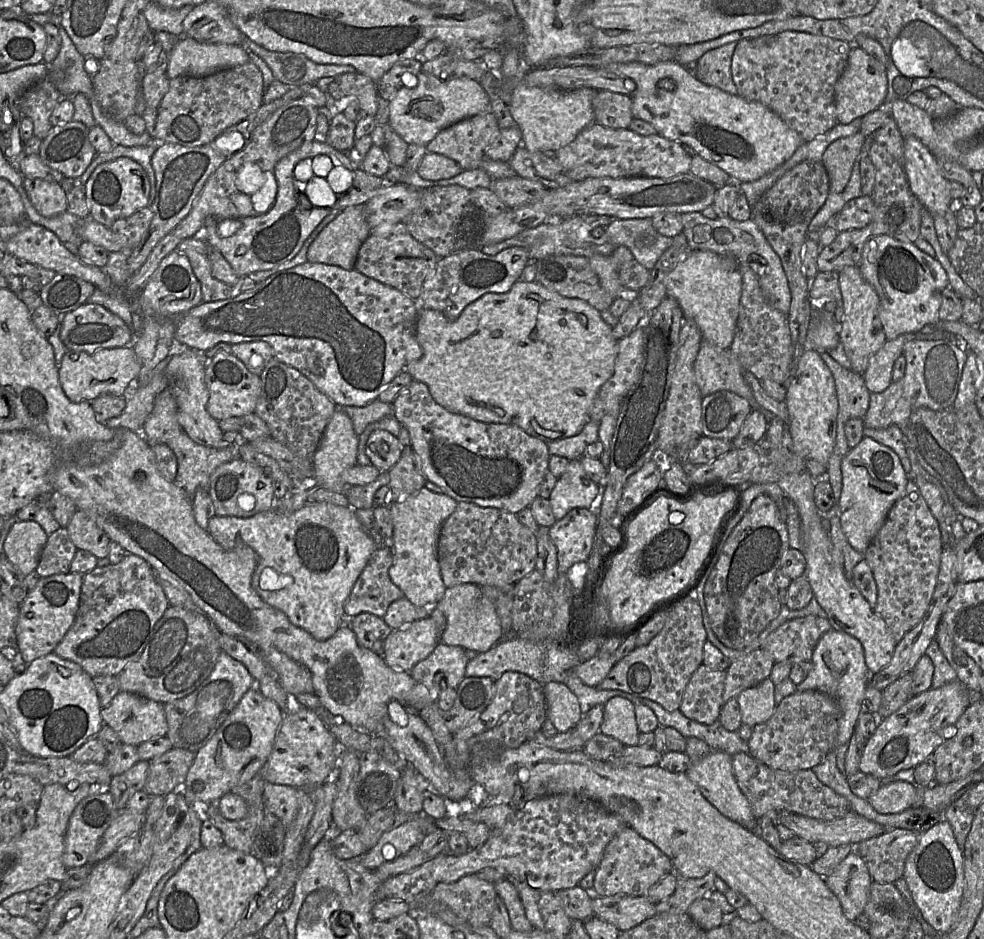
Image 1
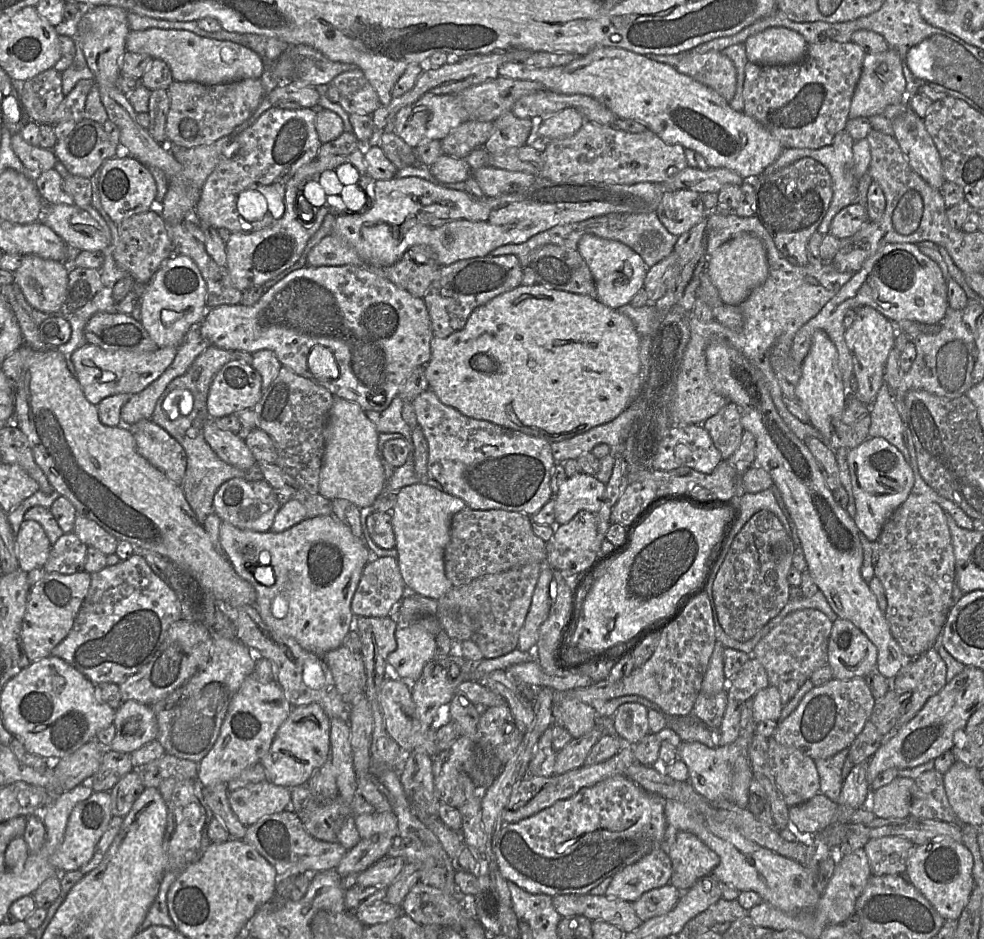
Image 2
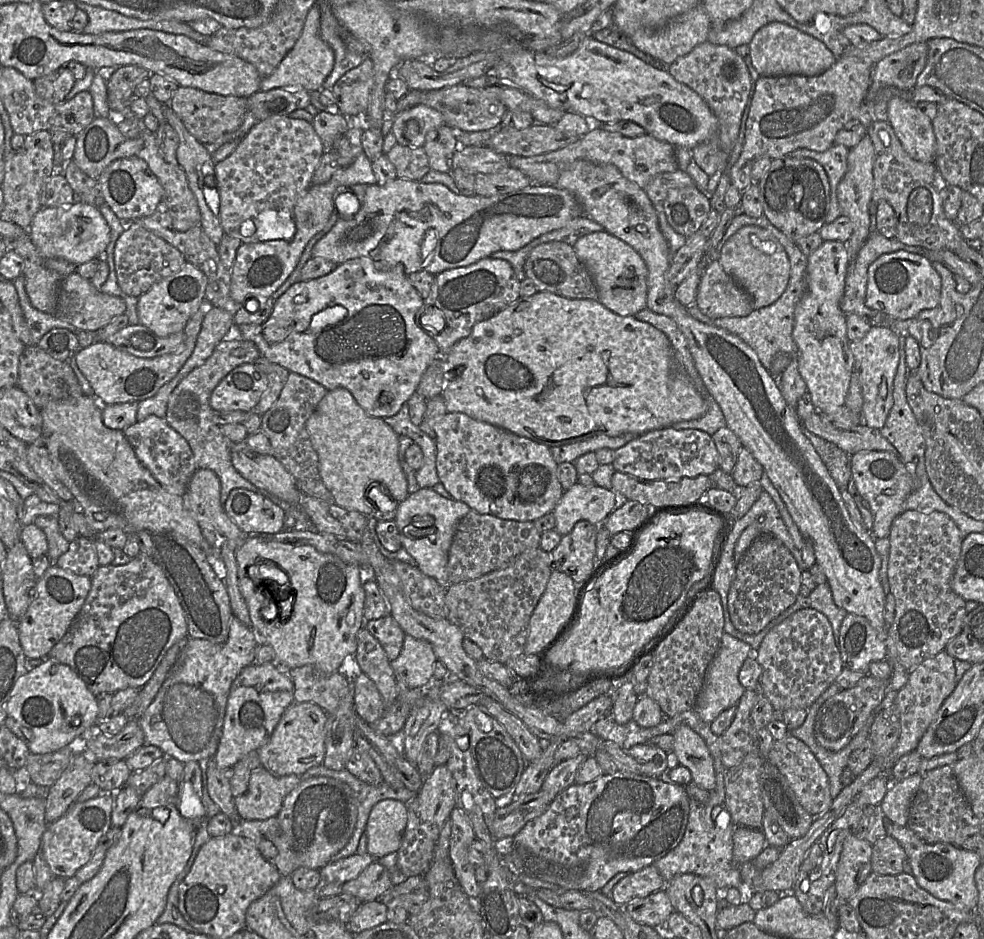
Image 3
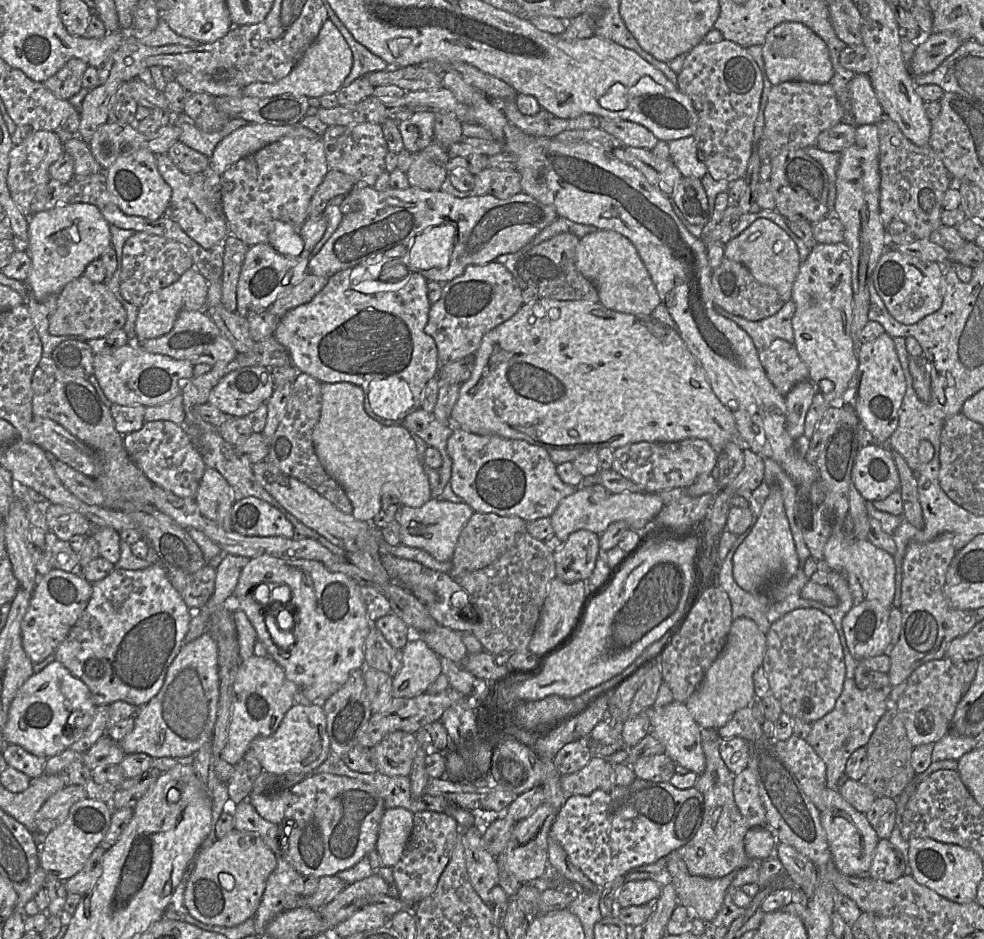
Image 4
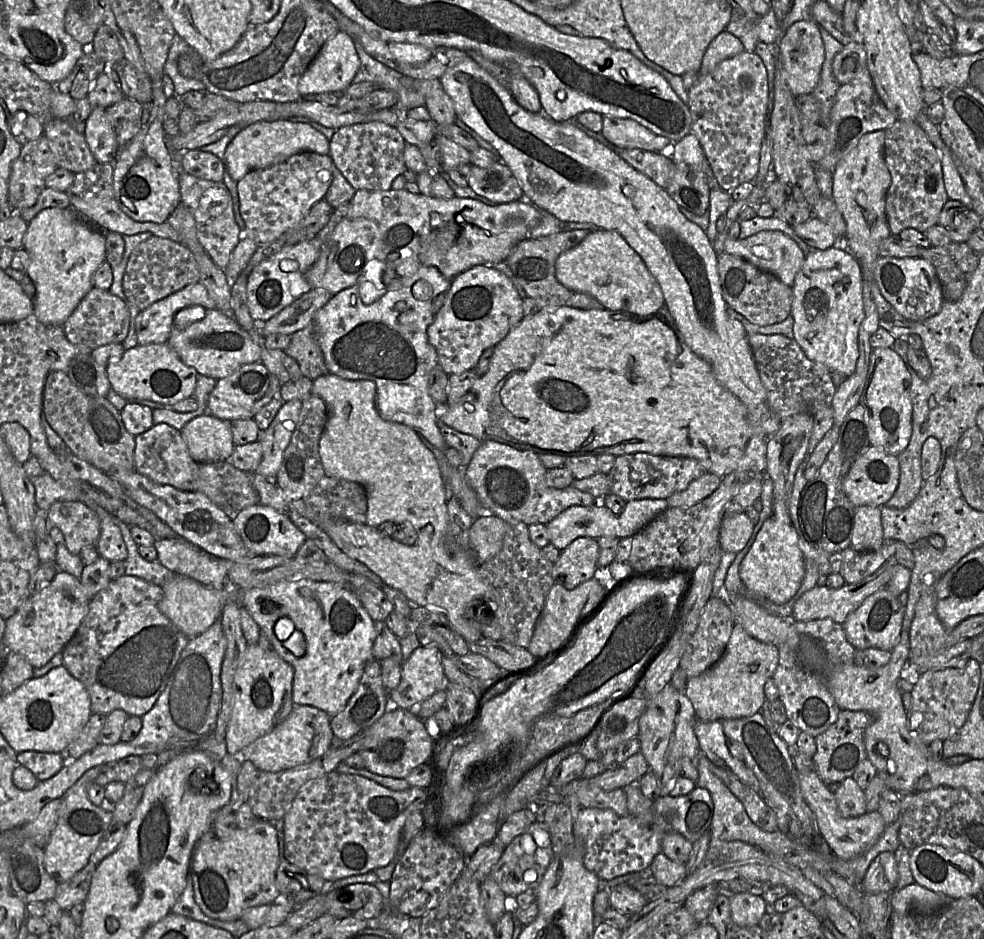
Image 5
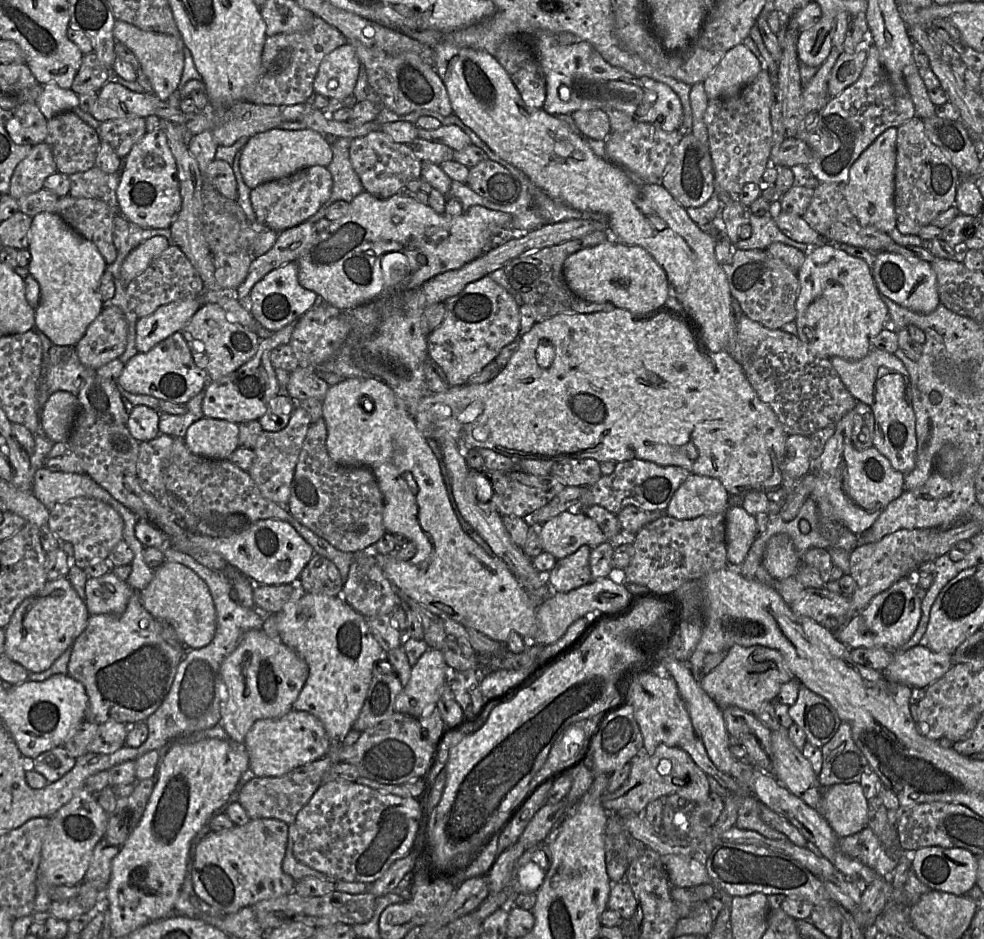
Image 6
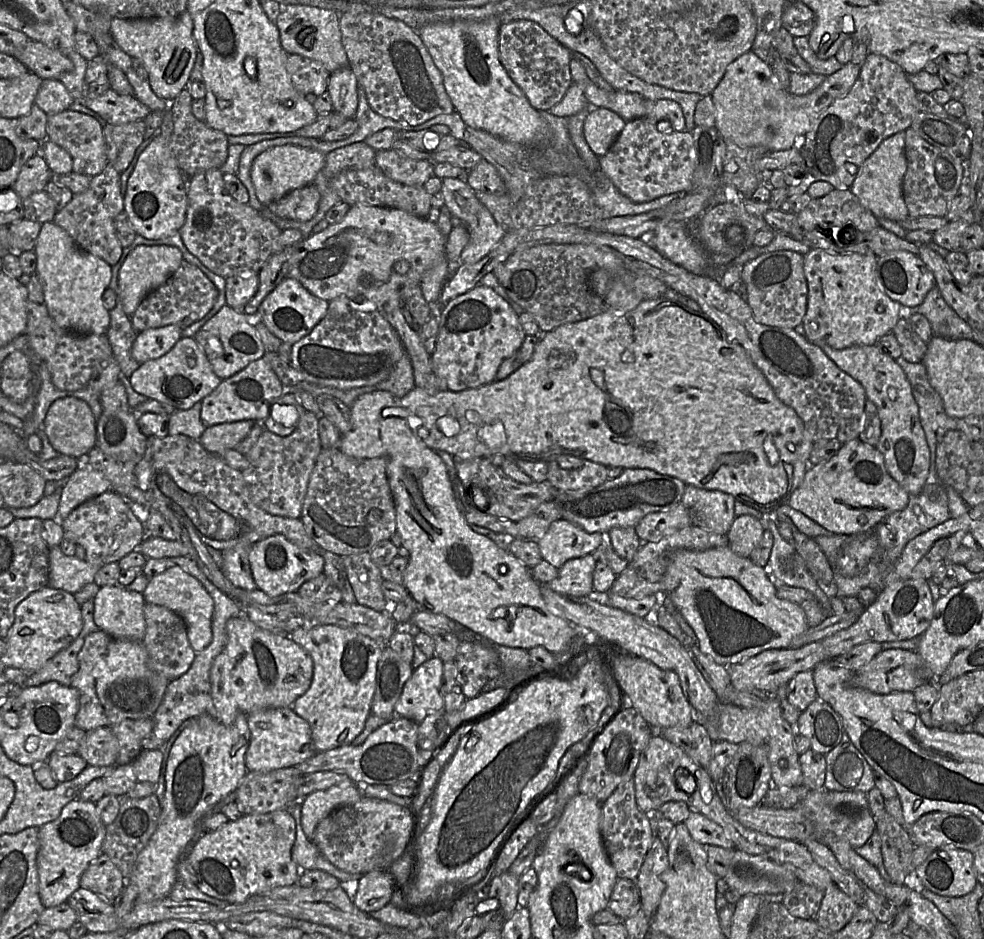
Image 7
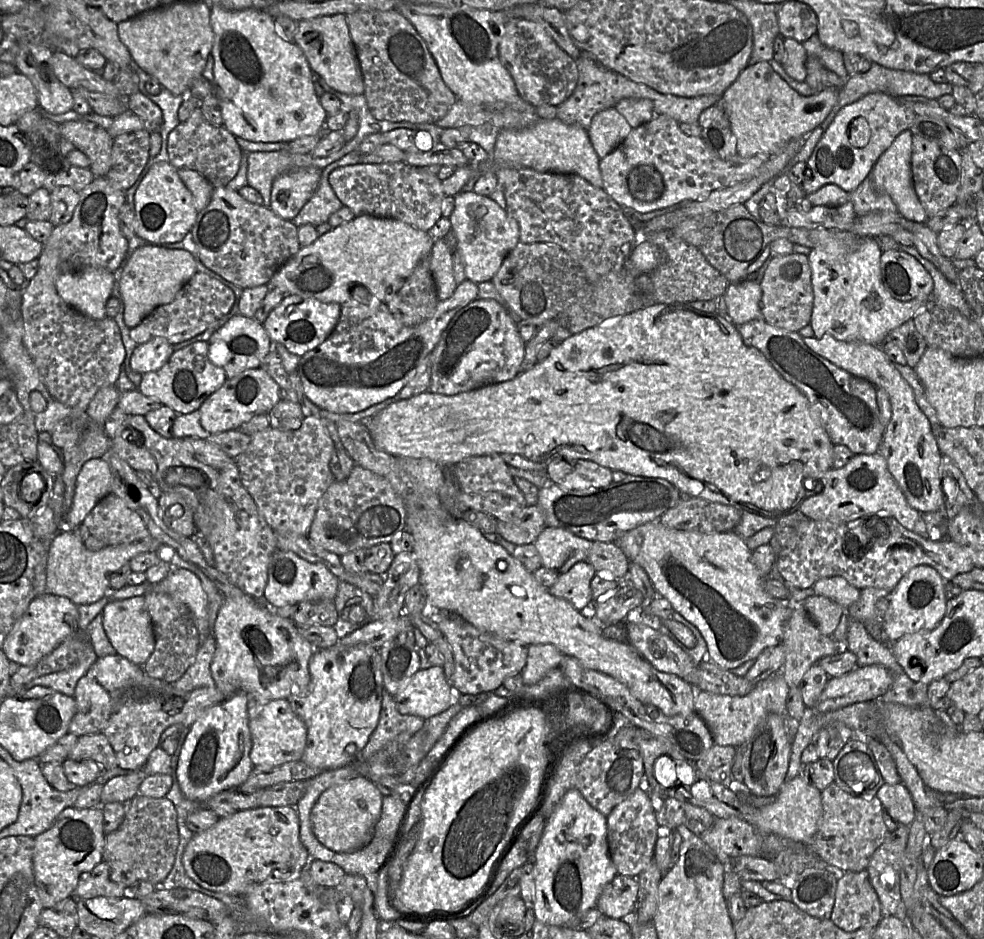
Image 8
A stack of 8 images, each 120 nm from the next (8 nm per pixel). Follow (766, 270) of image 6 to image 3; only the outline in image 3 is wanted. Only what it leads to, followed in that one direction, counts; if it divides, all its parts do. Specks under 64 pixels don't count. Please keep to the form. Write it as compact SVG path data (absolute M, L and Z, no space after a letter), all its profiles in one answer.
M714 259L704 269L694 304L712 319L743 317L756 310L752 297Z

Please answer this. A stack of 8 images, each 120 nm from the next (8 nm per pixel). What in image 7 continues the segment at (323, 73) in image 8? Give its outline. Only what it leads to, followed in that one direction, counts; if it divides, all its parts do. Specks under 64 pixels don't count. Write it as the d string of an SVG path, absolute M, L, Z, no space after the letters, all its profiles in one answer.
M287 5L282 6L275 24L279 30L281 45L288 54L298 54L319 61L331 74L349 66L342 44L339 20L340 14L333 10L309 5Z

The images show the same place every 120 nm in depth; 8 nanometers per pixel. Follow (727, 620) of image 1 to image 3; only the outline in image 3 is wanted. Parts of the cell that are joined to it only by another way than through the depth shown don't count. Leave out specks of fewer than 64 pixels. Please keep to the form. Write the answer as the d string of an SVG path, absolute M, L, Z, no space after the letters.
M771 534L757 537L736 565L735 578L728 592L728 611L734 627L744 634L757 634L788 607L794 604L799 594L801 570L790 551Z

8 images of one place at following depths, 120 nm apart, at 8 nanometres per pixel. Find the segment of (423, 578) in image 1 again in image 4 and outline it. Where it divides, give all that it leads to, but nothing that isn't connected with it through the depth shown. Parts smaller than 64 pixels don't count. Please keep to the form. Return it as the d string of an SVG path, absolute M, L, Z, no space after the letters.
M432 498L420 507L399 506L400 542L404 546L422 549L440 562L451 561L461 531L474 510L465 502L453 503Z

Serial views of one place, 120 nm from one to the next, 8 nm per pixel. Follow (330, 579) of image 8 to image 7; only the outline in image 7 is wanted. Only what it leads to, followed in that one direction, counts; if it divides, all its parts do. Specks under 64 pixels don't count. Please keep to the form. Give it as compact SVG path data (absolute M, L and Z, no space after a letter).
M273 535L252 544L249 563L257 588L271 597L297 592L304 582L319 576L324 570L321 555L297 547L282 535Z

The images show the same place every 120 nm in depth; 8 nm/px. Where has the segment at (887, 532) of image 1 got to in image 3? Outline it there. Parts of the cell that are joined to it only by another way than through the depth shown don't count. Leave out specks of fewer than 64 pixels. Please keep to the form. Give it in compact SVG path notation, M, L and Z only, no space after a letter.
M906 510L893 521L888 538L890 553L887 575L890 591L895 598L895 617L892 625L888 627L886 659L890 665L898 662L909 672L924 660L945 650L948 642L962 630L968 612L967 605L966 601L954 592L952 577L963 536L955 522L945 513Z

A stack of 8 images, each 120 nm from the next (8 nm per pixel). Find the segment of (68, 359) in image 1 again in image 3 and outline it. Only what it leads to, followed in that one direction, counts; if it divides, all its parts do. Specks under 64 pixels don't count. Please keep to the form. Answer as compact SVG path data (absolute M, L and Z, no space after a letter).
M204 299L183 329L182 346L173 353L154 358L140 358L119 350L108 342L95 341L81 348L74 356L78 369L85 376L103 406L120 403L138 403L153 397L158 390L172 380L191 356L205 314L211 304Z

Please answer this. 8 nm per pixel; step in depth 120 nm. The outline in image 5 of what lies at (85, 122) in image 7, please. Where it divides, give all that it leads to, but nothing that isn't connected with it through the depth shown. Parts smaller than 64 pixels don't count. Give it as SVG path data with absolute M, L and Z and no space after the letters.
M53 118L44 123L44 136L56 158L57 167L76 174L97 164L84 134L77 132L67 119Z

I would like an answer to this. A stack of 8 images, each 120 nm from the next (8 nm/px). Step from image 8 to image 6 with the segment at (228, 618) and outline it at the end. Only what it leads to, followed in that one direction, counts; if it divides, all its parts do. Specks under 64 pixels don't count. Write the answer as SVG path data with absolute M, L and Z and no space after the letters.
M261 629L244 633L237 648L221 664L220 674L225 685L221 727L230 740L244 743L248 731L256 721L280 718L293 709L293 703L308 678L309 667L294 650L281 641L271 639Z

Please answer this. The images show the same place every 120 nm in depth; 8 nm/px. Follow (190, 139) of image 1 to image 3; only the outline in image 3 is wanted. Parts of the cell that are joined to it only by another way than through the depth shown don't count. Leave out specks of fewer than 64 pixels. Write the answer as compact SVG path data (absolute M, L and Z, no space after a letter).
M179 86L169 107L181 119L186 129L203 145L218 140L223 135L236 131L248 112L248 98L223 96L196 88Z

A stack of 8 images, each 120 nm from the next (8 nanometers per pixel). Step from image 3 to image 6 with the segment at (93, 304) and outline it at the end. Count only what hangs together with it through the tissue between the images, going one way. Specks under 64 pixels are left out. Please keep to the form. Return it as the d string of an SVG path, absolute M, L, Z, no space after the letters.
M105 302L100 314L75 345L80 362L87 368L97 370L120 358L126 348L127 333L128 325L123 311Z

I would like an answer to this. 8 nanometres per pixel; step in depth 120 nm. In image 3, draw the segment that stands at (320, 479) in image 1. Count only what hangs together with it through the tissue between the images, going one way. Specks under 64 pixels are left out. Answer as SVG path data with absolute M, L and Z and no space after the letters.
M347 389L327 391L307 420L306 429L318 456L321 479L340 507L369 518L379 504L383 506L383 500L400 503L410 495L400 465L399 435L384 419L366 414Z

